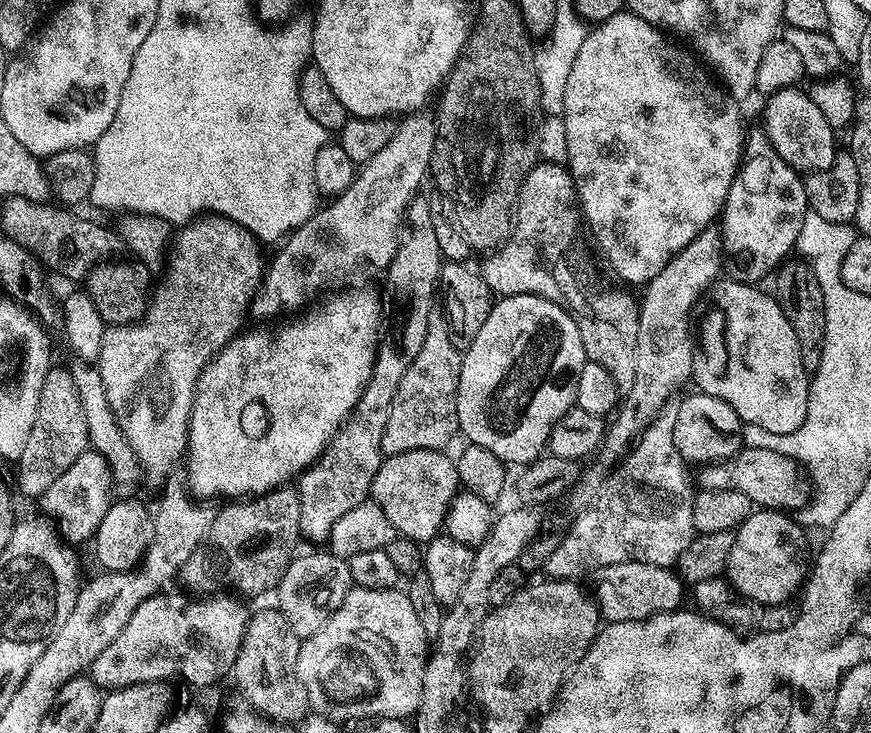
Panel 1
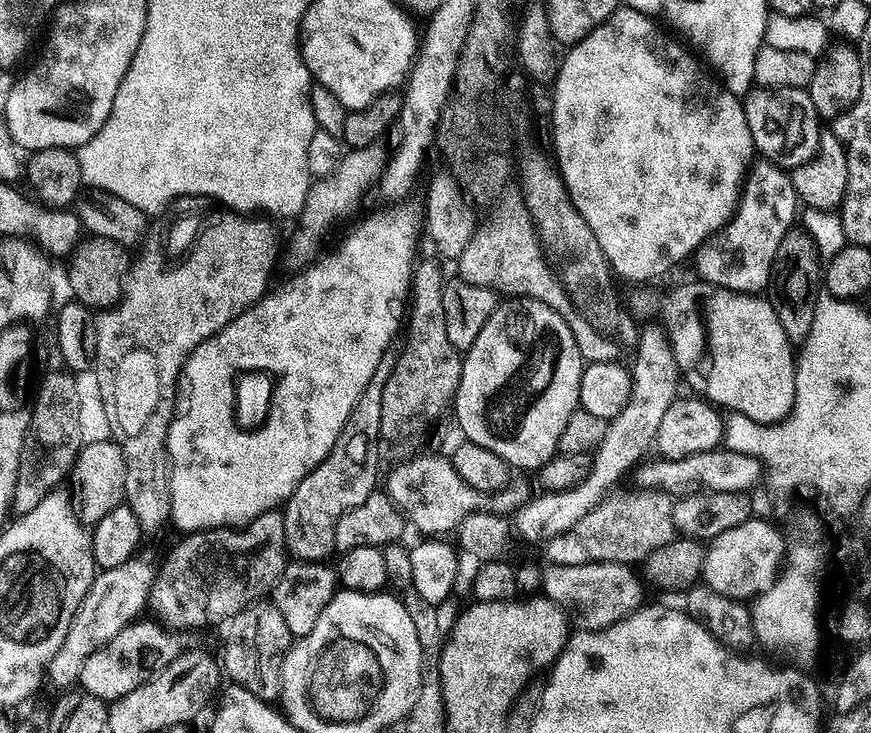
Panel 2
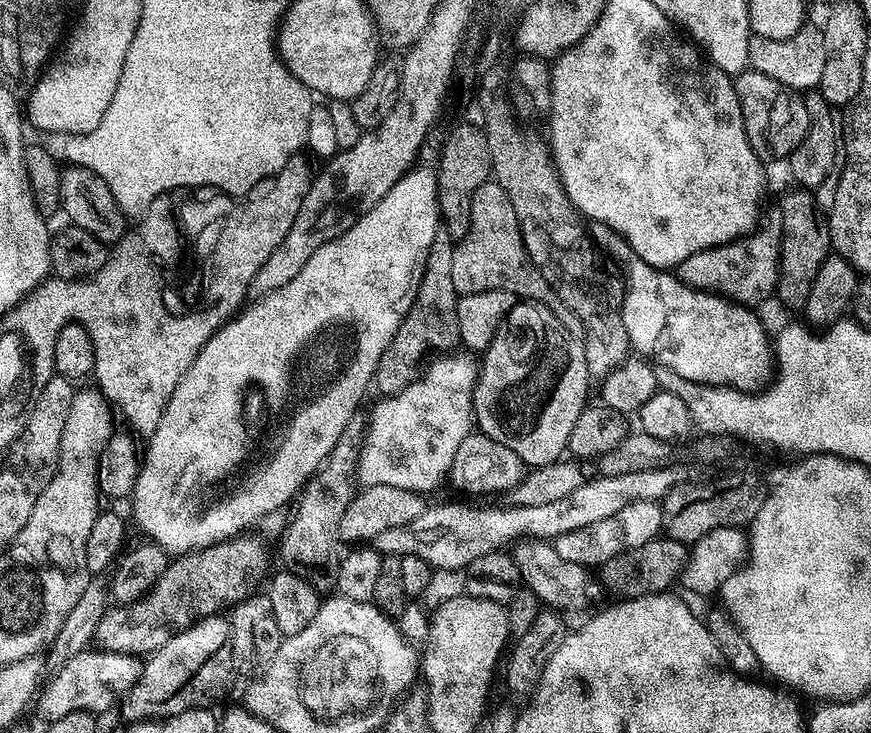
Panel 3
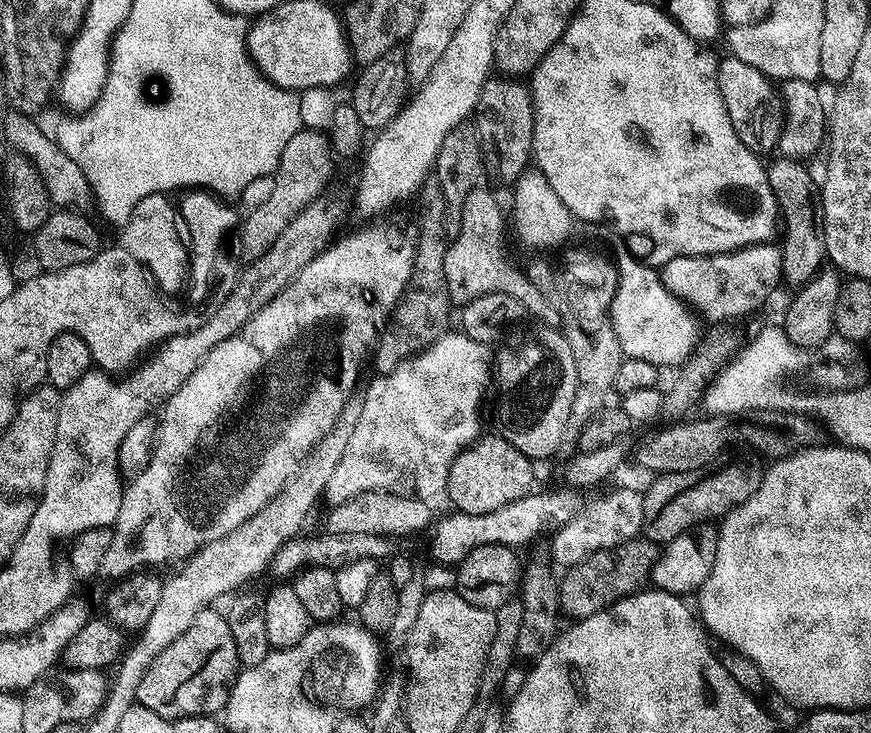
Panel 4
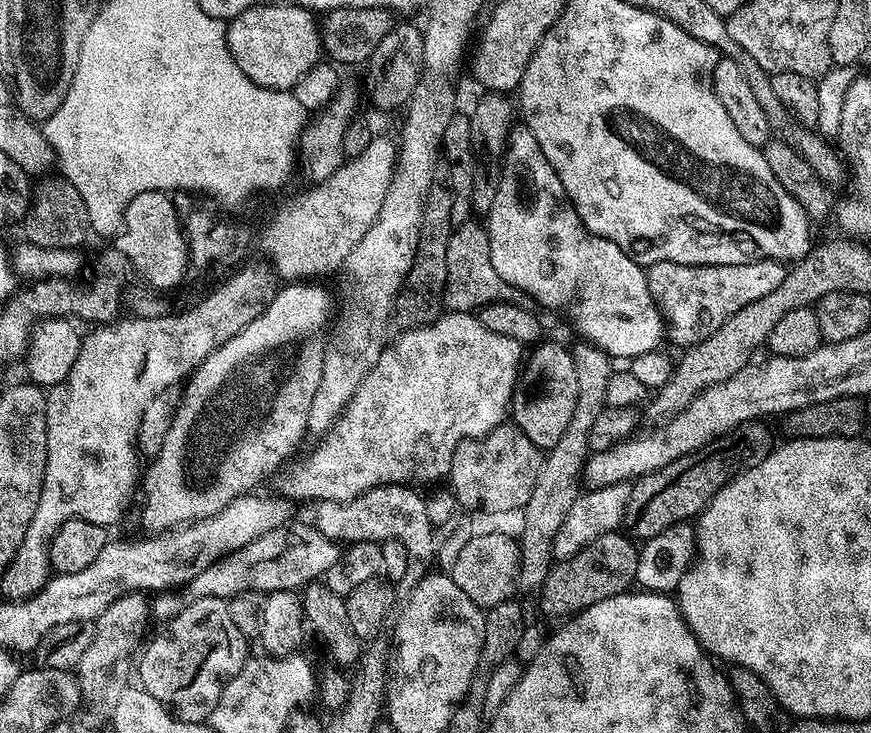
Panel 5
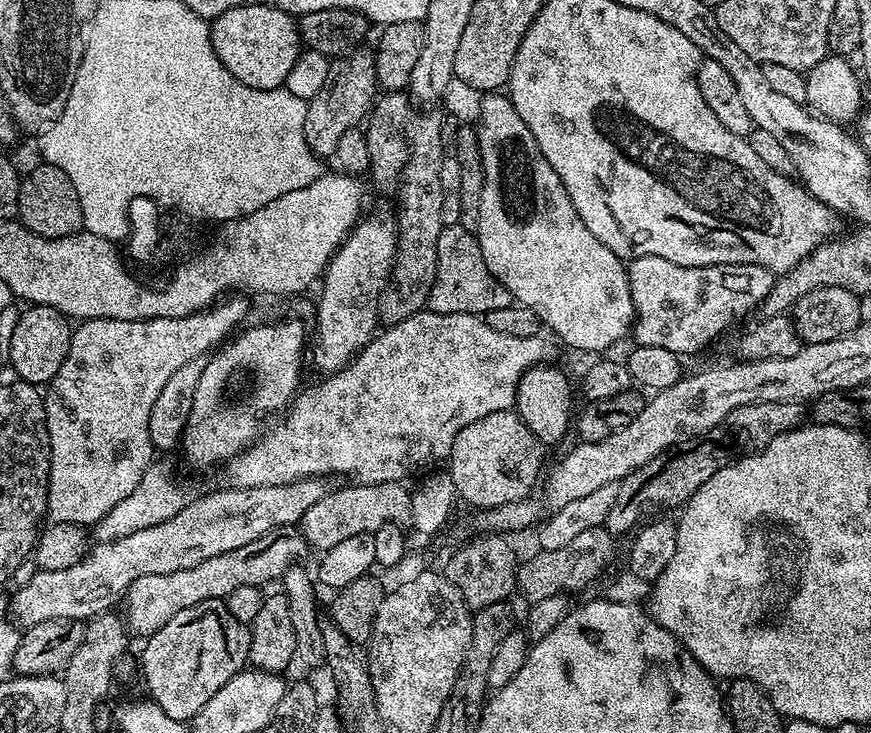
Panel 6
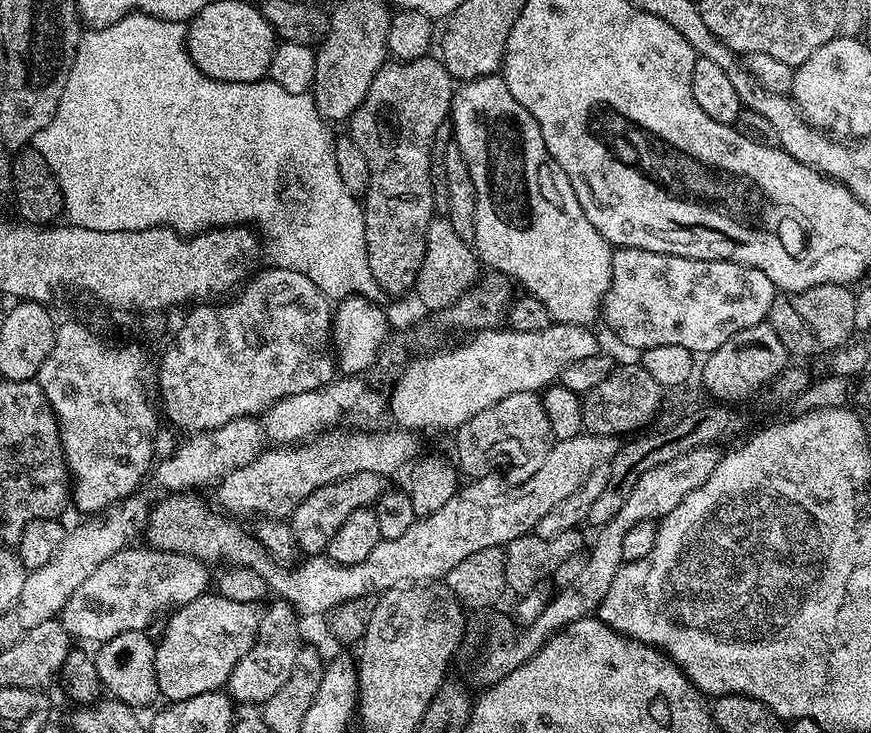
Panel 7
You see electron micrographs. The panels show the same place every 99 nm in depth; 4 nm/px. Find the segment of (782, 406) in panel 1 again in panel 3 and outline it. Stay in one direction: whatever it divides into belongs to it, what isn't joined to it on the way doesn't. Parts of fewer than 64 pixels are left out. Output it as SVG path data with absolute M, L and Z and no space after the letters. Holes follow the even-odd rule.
M635 258L629 261L622 322L626 322L629 345L635 351L637 348L641 357L655 362L659 367L674 370L674 374L682 374L682 378L690 382L736 388L739 392L751 394L769 387L774 376L774 344L770 332L768 336L763 322L752 313L755 311L749 305L725 300L715 292L700 292L689 284L683 284L679 275L671 271L655 268Z

